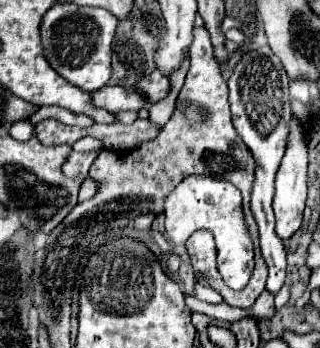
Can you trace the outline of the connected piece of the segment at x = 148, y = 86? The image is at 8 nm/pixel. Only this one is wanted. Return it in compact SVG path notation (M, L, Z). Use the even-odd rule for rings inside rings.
M153 71L151 75L141 77L135 87L141 89L141 93L145 93L145 97L149 97L151 103L155 103L155 101L161 101L167 95L169 79L163 77L159 71Z

